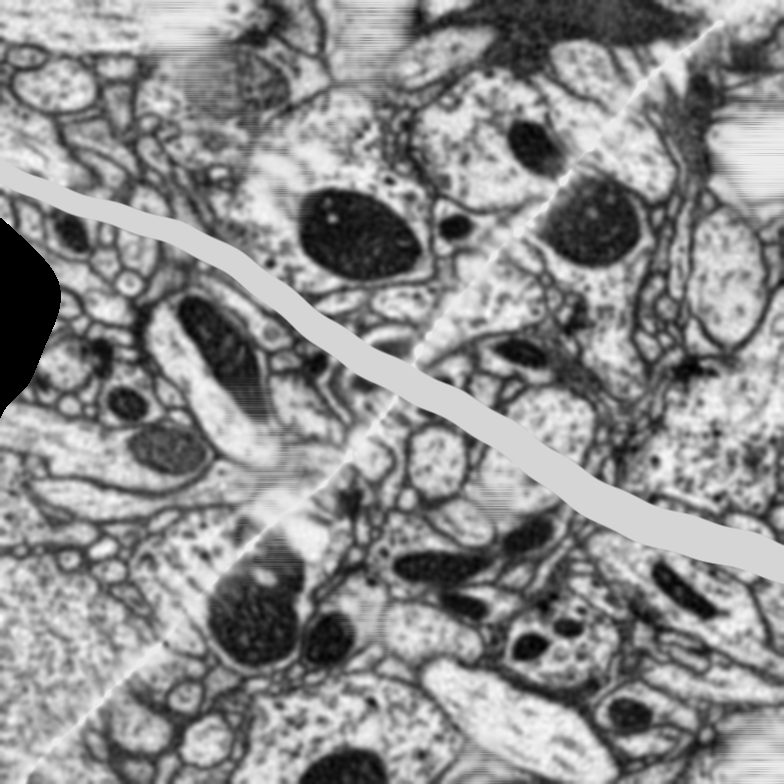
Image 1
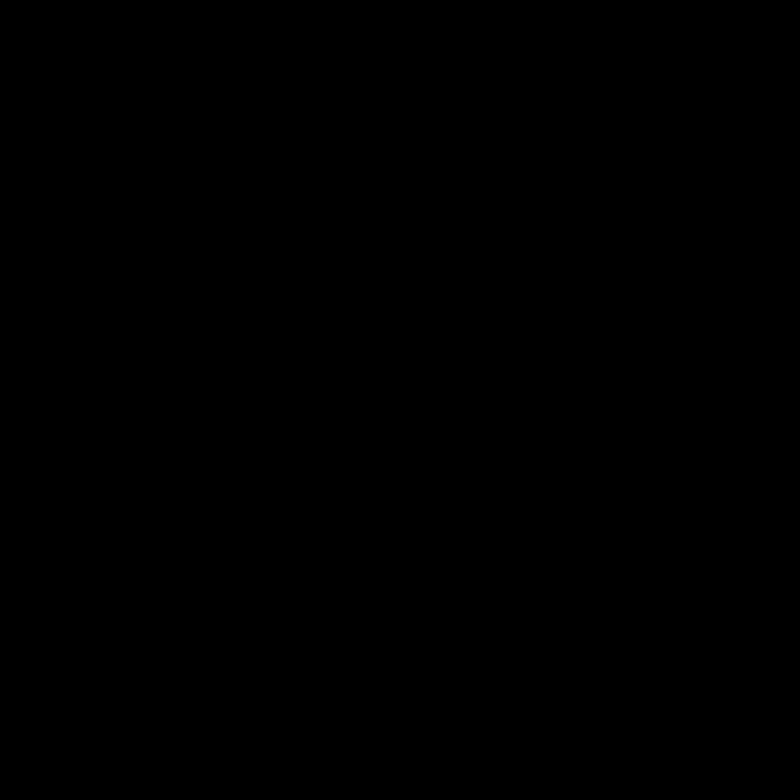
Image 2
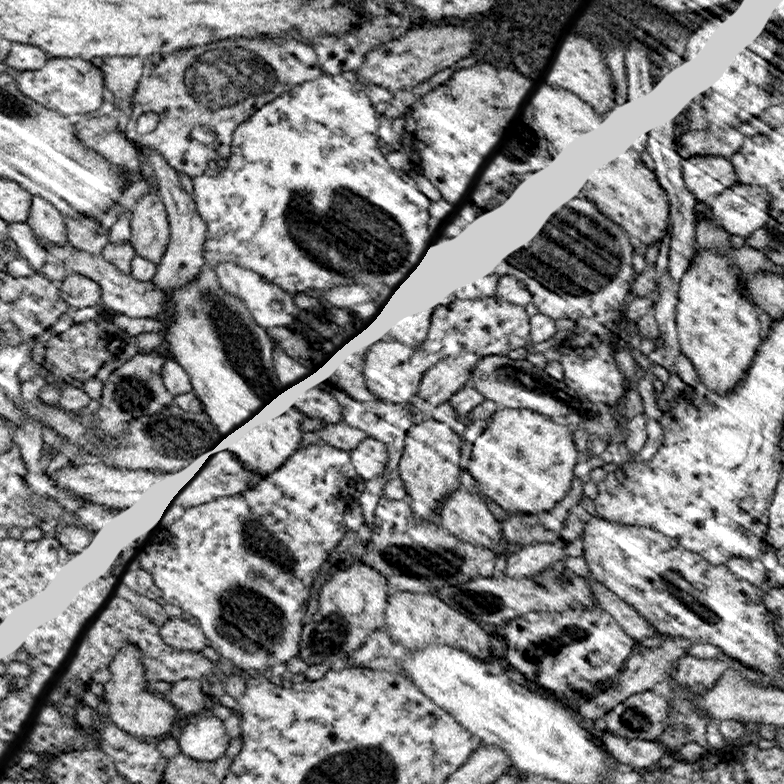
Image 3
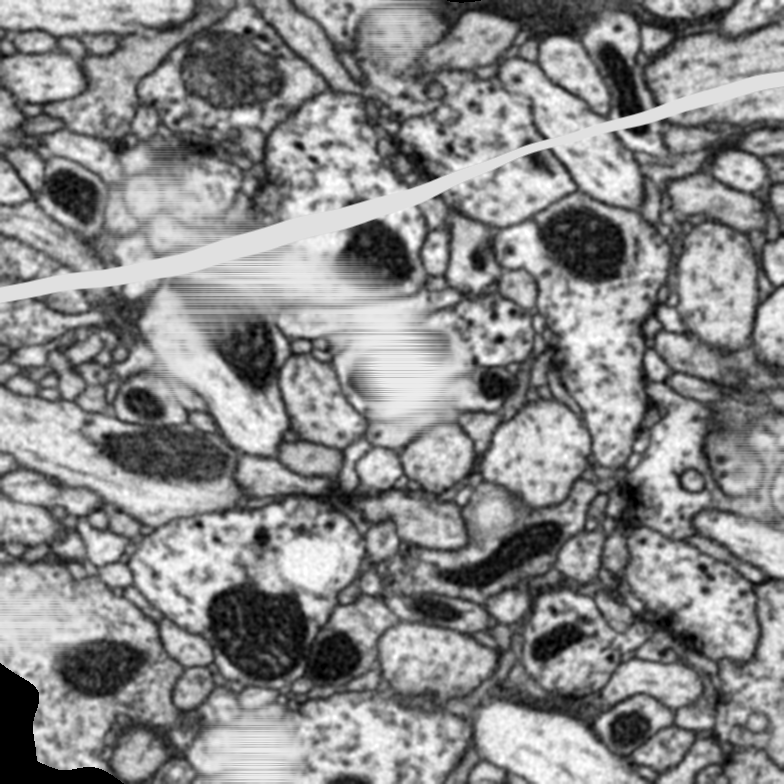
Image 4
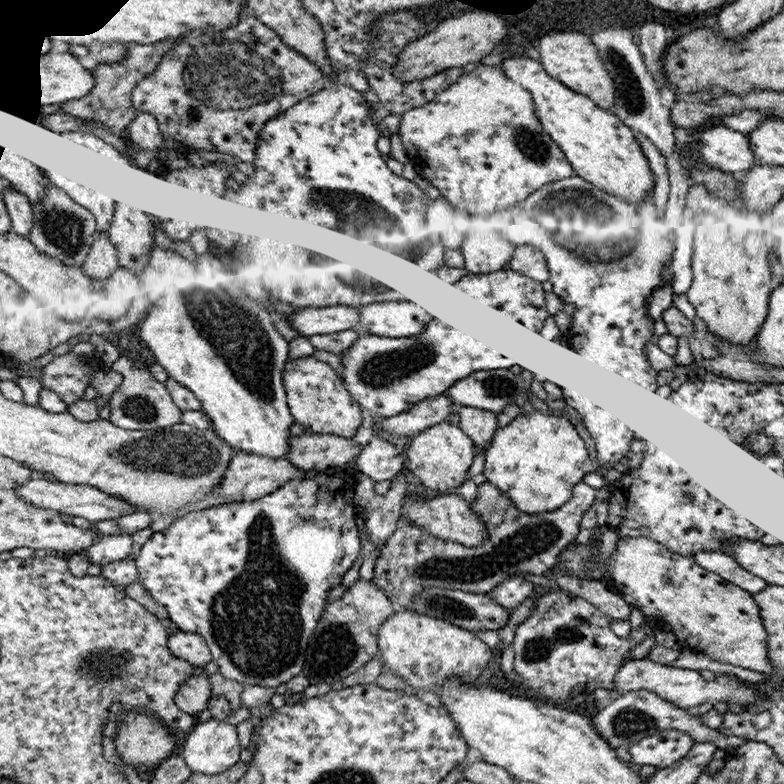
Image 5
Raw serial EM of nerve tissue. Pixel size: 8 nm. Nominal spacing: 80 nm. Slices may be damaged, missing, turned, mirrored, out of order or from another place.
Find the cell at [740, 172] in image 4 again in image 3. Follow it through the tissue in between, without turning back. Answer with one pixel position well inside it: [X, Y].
[707, 176]

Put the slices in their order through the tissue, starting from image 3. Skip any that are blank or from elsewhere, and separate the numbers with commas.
3, 1, 5, 4

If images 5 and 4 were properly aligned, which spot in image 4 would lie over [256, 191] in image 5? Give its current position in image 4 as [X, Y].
[256, 190]

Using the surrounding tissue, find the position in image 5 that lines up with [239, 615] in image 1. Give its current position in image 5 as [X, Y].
[242, 623]

